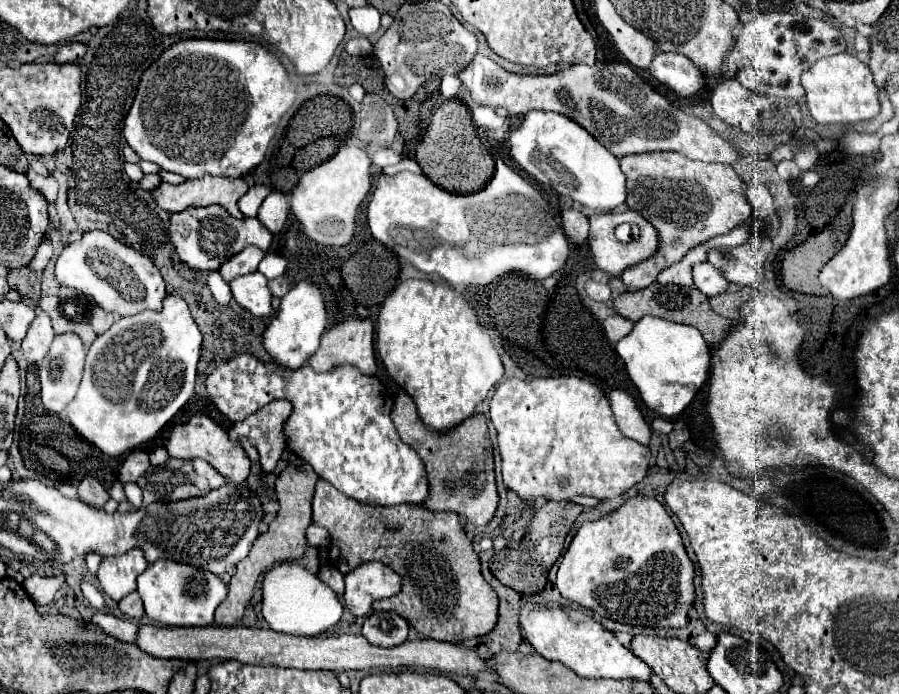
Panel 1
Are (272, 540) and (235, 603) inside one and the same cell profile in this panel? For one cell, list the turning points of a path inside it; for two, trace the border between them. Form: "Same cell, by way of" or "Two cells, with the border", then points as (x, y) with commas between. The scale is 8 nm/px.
Same cell, by way of (256, 571)

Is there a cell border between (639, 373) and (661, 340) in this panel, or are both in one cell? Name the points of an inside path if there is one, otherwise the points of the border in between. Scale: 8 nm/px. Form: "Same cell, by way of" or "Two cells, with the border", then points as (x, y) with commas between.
Same cell, by way of (650, 359)

